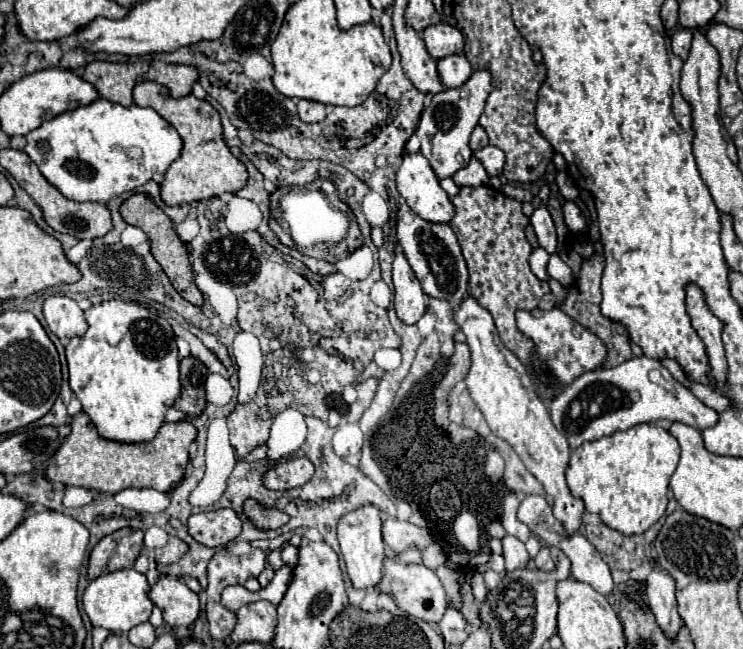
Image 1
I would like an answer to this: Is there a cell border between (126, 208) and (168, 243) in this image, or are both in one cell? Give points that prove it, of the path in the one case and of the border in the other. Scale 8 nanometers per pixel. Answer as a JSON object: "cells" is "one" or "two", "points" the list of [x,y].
{"cells":"one","points":[[145,223]]}

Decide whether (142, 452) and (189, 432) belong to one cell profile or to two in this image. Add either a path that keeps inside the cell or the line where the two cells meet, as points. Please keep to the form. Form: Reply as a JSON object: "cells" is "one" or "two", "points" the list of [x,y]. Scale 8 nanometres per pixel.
{"cells":"one","points":[[176,444]]}

